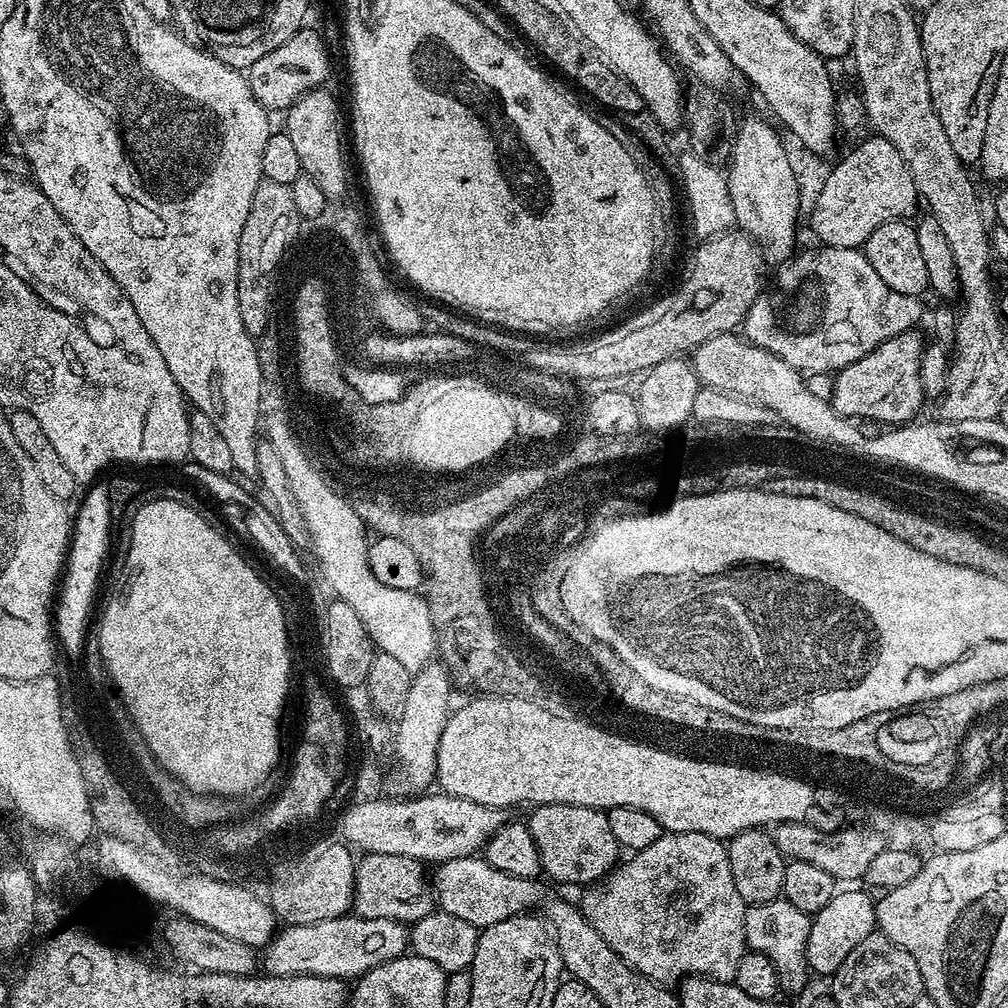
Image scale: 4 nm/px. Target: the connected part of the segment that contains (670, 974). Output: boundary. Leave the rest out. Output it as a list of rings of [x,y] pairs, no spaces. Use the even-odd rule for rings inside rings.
[[[664,832],[658,838],[658,842],[653,842],[652,845],[646,846],[646,850],[629,855],[627,858],[629,860],[625,864],[623,861],[615,871],[605,876],[602,882],[591,885],[585,891],[588,893],[581,900],[578,900],[580,911],[590,922],[590,926],[594,926],[594,930],[598,930],[598,934],[606,942],[606,946],[610,946],[610,950],[614,950],[614,954],[618,954],[622,960],[625,960],[633,972],[641,972],[646,978],[665,986],[675,985],[685,976],[708,976],[712,980],[735,981],[738,974],[738,962],[742,962],[746,951],[746,914],[748,908],[744,903],[742,894],[738,894],[738,886],[734,886],[734,874],[730,874],[730,858],[727,847],[715,836],[707,836],[697,832]]]

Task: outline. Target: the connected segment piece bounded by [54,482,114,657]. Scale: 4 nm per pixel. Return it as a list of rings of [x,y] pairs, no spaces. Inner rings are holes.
[[[96,482],[93,483],[85,492],[87,492],[80,504],[80,509],[75,509],[74,519],[72,522],[72,539],[68,542],[68,558],[64,566],[64,571],[62,573],[62,579],[58,585],[58,595],[54,601],[54,632],[58,637],[59,643],[69,652],[70,655],[79,657],[81,653],[85,650],[85,643],[89,637],[90,625],[94,620],[94,609],[97,607],[98,599],[96,600],[96,587],[100,584],[100,571],[104,568],[104,559],[108,556],[108,543],[112,540],[112,513],[114,513],[114,507],[109,501],[109,492],[106,488],[105,483]]]

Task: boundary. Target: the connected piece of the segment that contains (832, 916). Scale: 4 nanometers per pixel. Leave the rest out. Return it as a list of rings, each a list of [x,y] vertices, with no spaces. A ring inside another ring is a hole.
[[[848,886],[845,892],[836,890],[830,902],[826,903],[822,909],[818,910],[811,917],[810,938],[806,946],[806,958],[809,969],[824,978],[830,978],[846,962],[850,955],[850,950],[862,942],[870,933],[877,931],[876,905],[873,897],[868,897],[866,893],[859,892],[859,887]]]

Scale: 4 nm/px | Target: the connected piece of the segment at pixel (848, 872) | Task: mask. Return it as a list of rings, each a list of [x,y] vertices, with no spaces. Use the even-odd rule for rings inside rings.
[[[785,822],[775,825],[774,839],[778,850],[789,861],[800,860],[818,866],[821,870],[833,876],[836,882],[860,882],[864,880],[866,870],[870,870],[870,862],[882,854],[884,847],[881,845],[880,833],[875,827],[870,826],[867,832],[861,827],[851,832],[844,832],[841,836],[823,836],[822,830],[815,823],[810,822]]]

